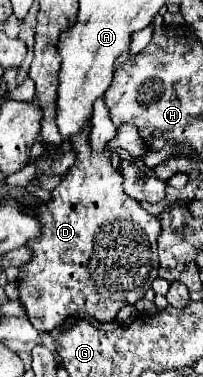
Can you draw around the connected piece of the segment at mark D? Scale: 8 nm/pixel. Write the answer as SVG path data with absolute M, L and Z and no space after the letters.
M89 129L83 131L81 135L75 135L73 137L73 149L77 151L77 159L75 159L75 165L69 169L69 173L63 177L61 185L57 185L53 189L53 199L47 203L47 205L39 205L39 219L41 219L41 237L35 239L33 243L29 243L29 247L33 249L33 259L25 265L21 265L21 277L19 277L19 301L25 305L25 311L27 311L27 317L29 321L33 323L35 329L39 331L51 331L55 327L59 327L63 323L65 317L73 315L73 313L85 313L101 323L105 321L113 321L115 315L119 313L121 307L125 305L133 305L137 299L141 299L145 295L147 289L151 289L151 283L153 279L157 277L157 267L159 267L159 259L157 259L157 237L161 235L161 221L147 213L135 199L131 199L125 189L123 189L123 177L113 169L111 165L111 155L109 151L105 149L103 153L93 153L89 149Z

